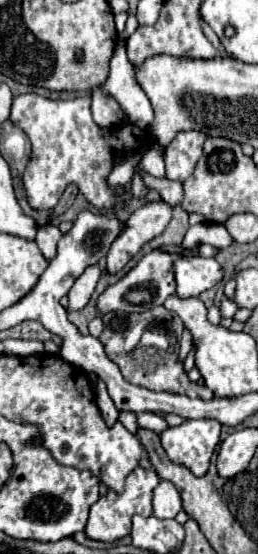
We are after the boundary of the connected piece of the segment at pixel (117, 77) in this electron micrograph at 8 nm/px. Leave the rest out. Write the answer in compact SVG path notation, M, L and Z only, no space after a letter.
M123 42L117 44L117 48L111 56L109 76L101 84L101 90L105 94L109 94L111 98L115 98L115 102L123 108L123 112L129 116L129 120L133 124L137 124L141 128L151 128L153 108L151 108L147 94L143 92L143 88L139 86L139 82L135 78L135 68L127 60Z

